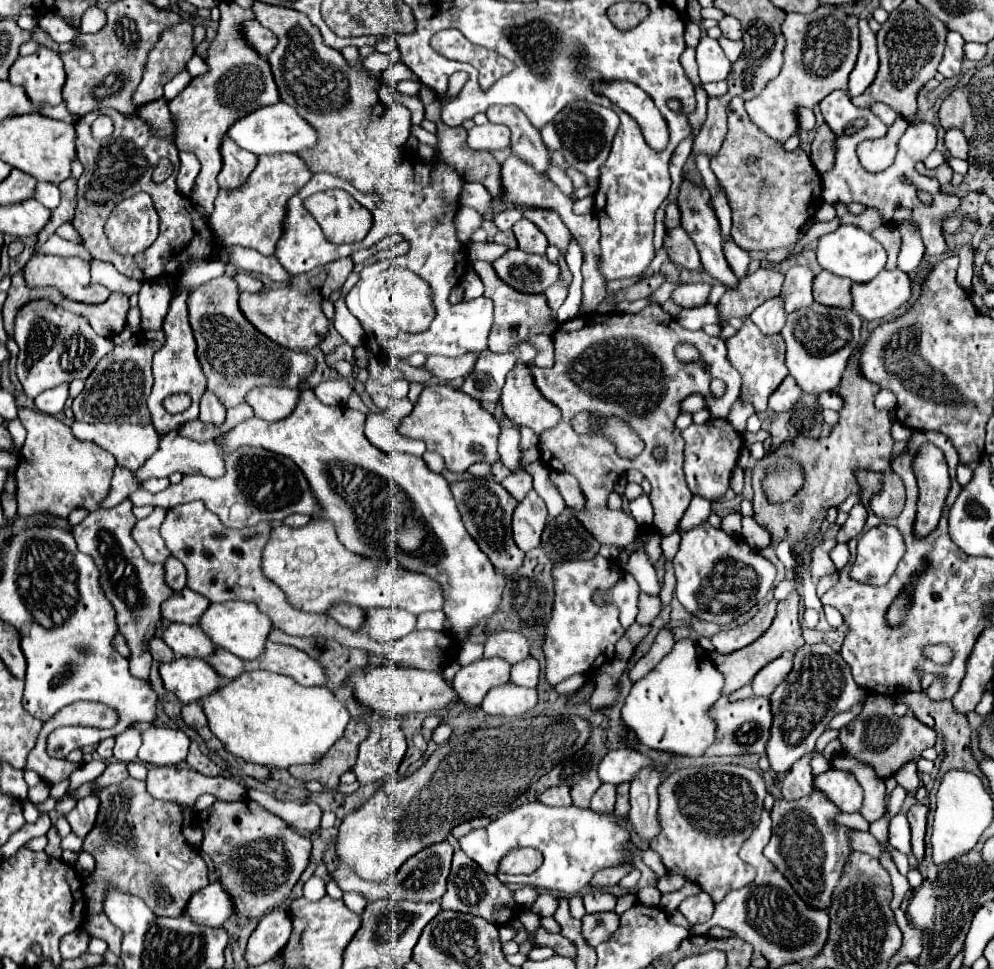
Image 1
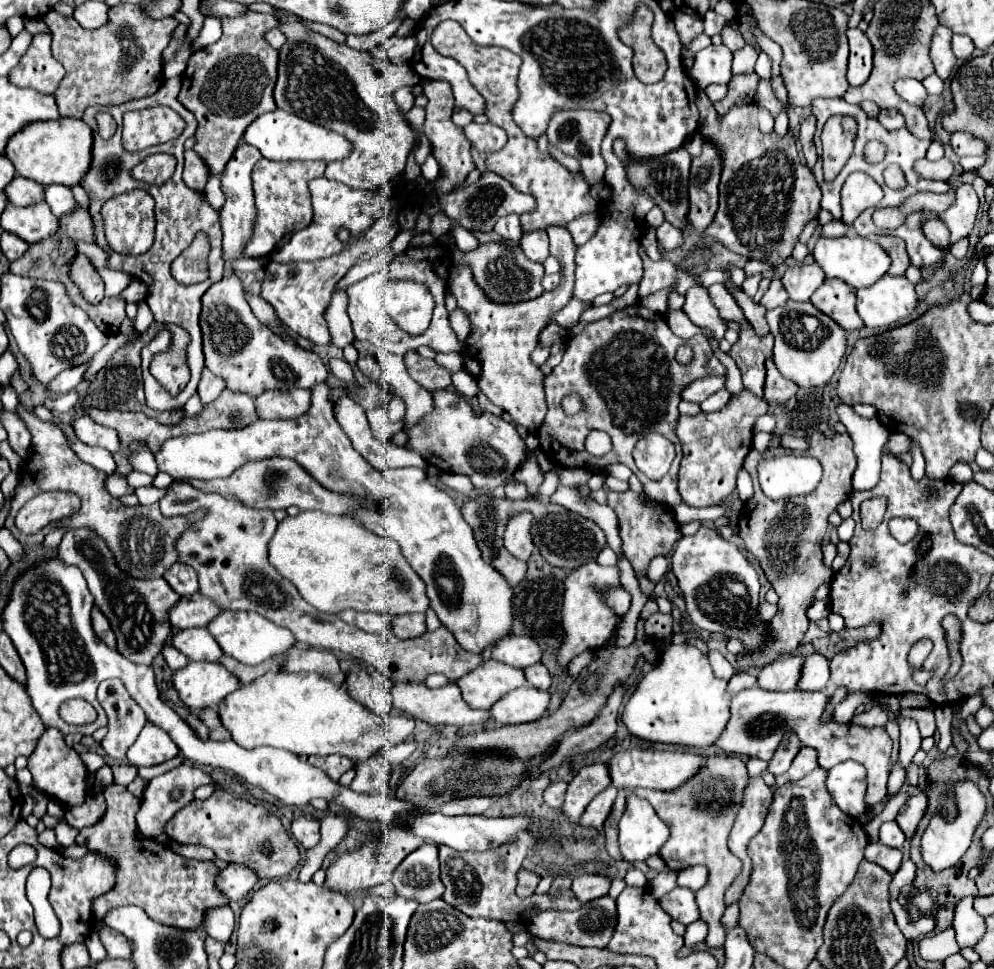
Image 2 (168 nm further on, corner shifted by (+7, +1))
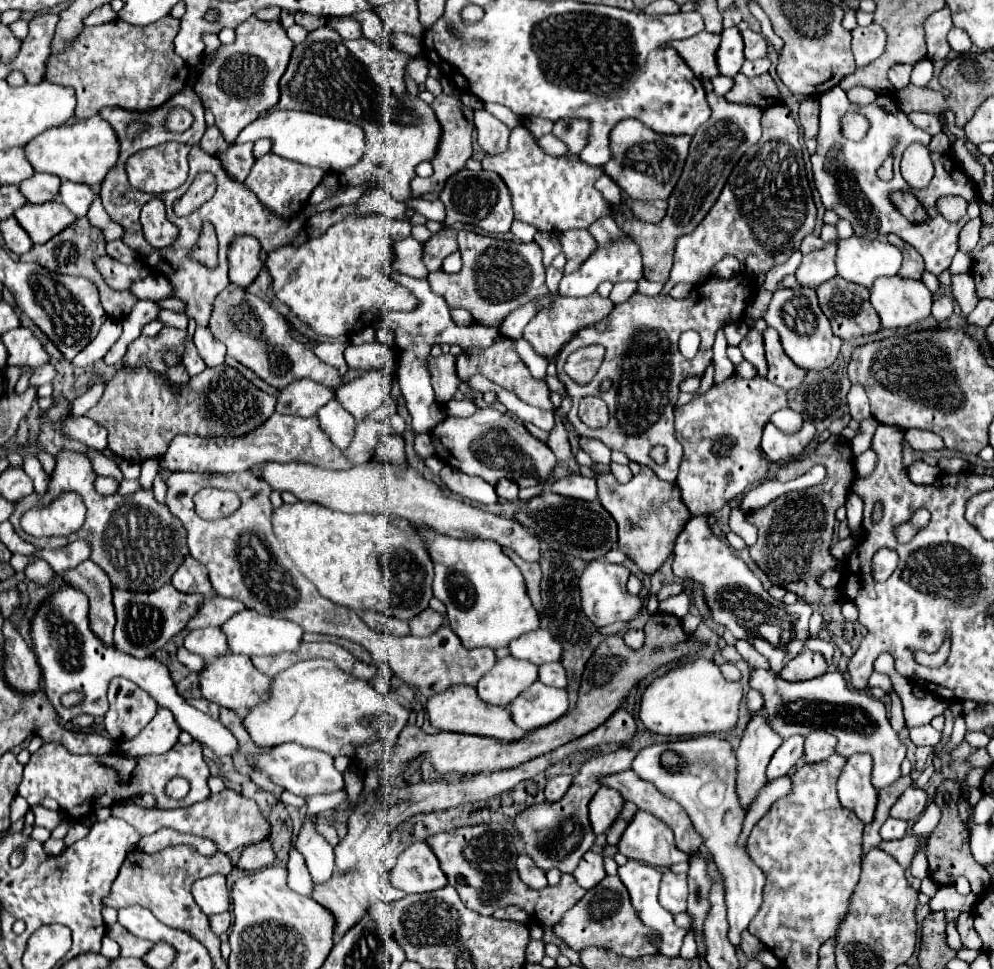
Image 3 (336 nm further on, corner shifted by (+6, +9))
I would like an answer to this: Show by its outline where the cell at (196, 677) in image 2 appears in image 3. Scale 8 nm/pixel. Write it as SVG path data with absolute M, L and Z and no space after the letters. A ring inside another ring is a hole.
M227 653L223 657L215 657L211 663L205 665L205 669L199 673L199 687L201 687L201 695L211 701L217 703L221 707L233 709L237 713L247 711L249 707L257 705L259 701L265 701L267 693L269 693L269 685L271 679L263 673L259 673L257 669L253 669L253 663L249 657L245 655L233 655Z

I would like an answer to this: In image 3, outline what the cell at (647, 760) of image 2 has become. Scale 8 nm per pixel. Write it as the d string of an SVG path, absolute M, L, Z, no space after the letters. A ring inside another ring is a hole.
M701 735L683 741L647 745L637 753L631 765L631 769L641 779L649 781L665 797L677 801L689 813L693 827L703 835L705 847L713 853L717 869L721 871L725 883L725 903L729 921L727 937L735 949L741 949L741 935L743 931L747 931L751 919L761 907L765 877L761 869L749 859L749 855L737 845L745 813L737 803L735 767L737 759L731 745L725 739L719 739L717 735ZM665 753L675 755L675 765L667 765L663 761Z

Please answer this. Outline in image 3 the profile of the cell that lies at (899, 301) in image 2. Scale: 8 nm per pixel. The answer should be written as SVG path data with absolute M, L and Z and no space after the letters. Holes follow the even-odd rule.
M879 277L871 287L871 305L883 327L907 327L929 317L933 295L915 279Z

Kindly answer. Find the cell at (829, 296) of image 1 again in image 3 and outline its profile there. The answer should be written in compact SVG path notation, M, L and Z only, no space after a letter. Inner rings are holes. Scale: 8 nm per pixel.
M833 277L829 281L825 281L819 289L817 289L817 297L819 297L819 305L823 309L823 313L827 315L827 319L831 321L833 333L841 339L853 339L853 337L861 337L865 333L873 333L881 327L877 313L873 311L871 303L869 303L869 289L845 281L843 277Z

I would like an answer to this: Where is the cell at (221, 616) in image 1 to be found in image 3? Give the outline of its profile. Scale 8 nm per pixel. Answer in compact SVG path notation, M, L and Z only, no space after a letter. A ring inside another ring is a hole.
M243 609L243 613L235 613L229 621L225 621L225 625L221 625L221 631L227 635L229 651L241 653L247 657L295 651L301 645L301 635L303 635L303 629L299 625L293 625L293 621L277 619L271 615L261 615L251 609Z

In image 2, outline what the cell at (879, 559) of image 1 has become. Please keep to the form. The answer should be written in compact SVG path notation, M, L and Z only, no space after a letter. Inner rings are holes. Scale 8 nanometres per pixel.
M896 517L890 521L890 529L892 529L892 535L896 541L900 543L908 543L916 537L918 533L918 523L914 519L902 519L902 517Z

